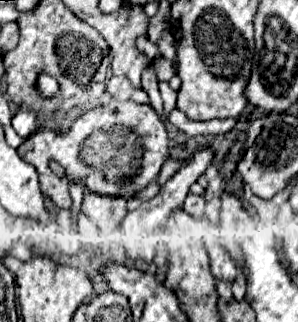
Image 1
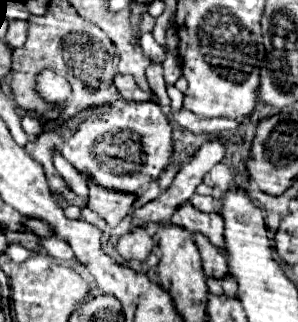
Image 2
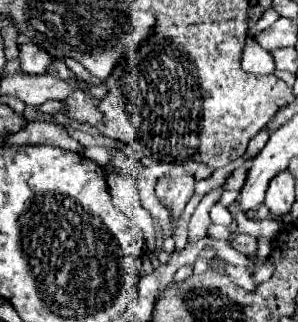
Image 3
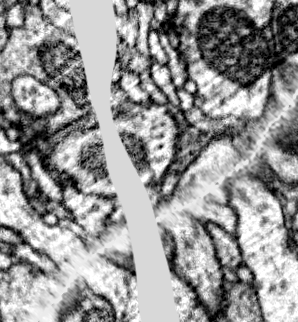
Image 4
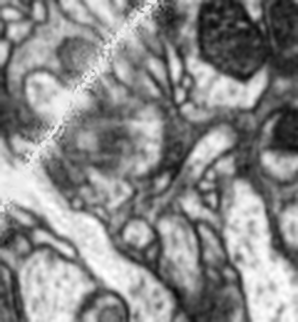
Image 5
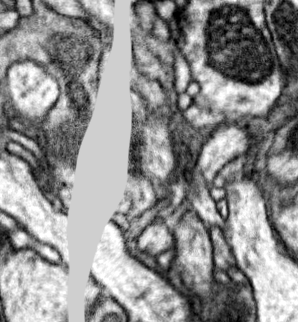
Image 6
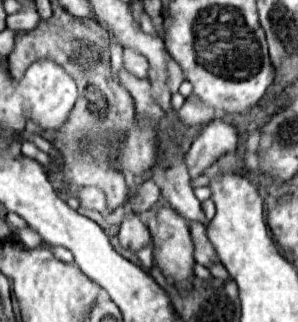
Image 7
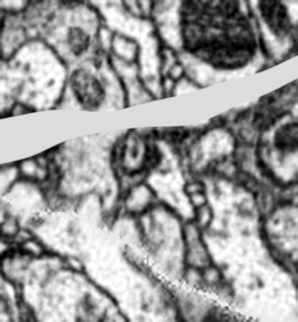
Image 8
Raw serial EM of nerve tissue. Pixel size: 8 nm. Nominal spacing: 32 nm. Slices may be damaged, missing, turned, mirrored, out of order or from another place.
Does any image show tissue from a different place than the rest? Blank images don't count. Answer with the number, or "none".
3

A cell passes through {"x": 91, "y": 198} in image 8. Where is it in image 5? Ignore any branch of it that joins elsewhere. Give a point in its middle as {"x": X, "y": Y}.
{"x": 92, "y": 197}

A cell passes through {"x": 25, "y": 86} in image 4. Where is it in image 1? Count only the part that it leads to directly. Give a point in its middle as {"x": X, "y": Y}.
{"x": 48, "y": 86}

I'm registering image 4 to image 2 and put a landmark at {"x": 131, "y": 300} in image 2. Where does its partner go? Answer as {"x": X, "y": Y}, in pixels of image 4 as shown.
{"x": 121, "y": 299}

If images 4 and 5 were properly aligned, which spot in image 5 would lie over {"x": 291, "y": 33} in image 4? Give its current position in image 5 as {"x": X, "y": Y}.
{"x": 285, "y": 27}

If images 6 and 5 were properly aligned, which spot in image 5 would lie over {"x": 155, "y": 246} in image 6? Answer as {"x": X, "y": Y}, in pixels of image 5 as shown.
{"x": 139, "y": 239}

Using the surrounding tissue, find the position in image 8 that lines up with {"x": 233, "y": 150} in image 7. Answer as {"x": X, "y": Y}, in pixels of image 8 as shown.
{"x": 230, "y": 159}

